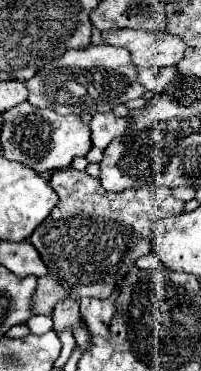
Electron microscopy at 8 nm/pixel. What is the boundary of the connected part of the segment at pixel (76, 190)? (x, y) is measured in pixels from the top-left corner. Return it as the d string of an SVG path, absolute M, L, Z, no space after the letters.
M74 168L56 170L50 178L52 188L56 190L60 202L50 212L50 216L34 230L30 242L40 252L48 274L38 278L38 288L34 294L34 314L48 314L64 298L80 300L84 296L108 298L118 286L118 282L134 268L140 256L146 256L152 250L152 232L162 218L182 214L184 202L172 196L172 190L166 186L146 186L146 188L128 188L122 192L106 192L98 178L92 178L86 172Z

